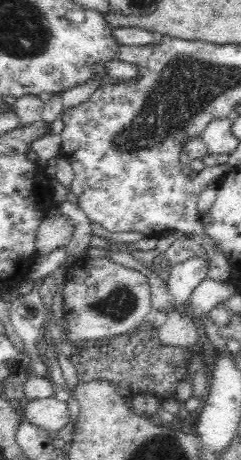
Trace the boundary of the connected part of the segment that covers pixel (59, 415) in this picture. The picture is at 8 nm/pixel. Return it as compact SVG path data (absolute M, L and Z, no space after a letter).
M54 395L28 402L26 406L20 421L41 427L49 434L59 432L70 422L66 403L58 401Z

